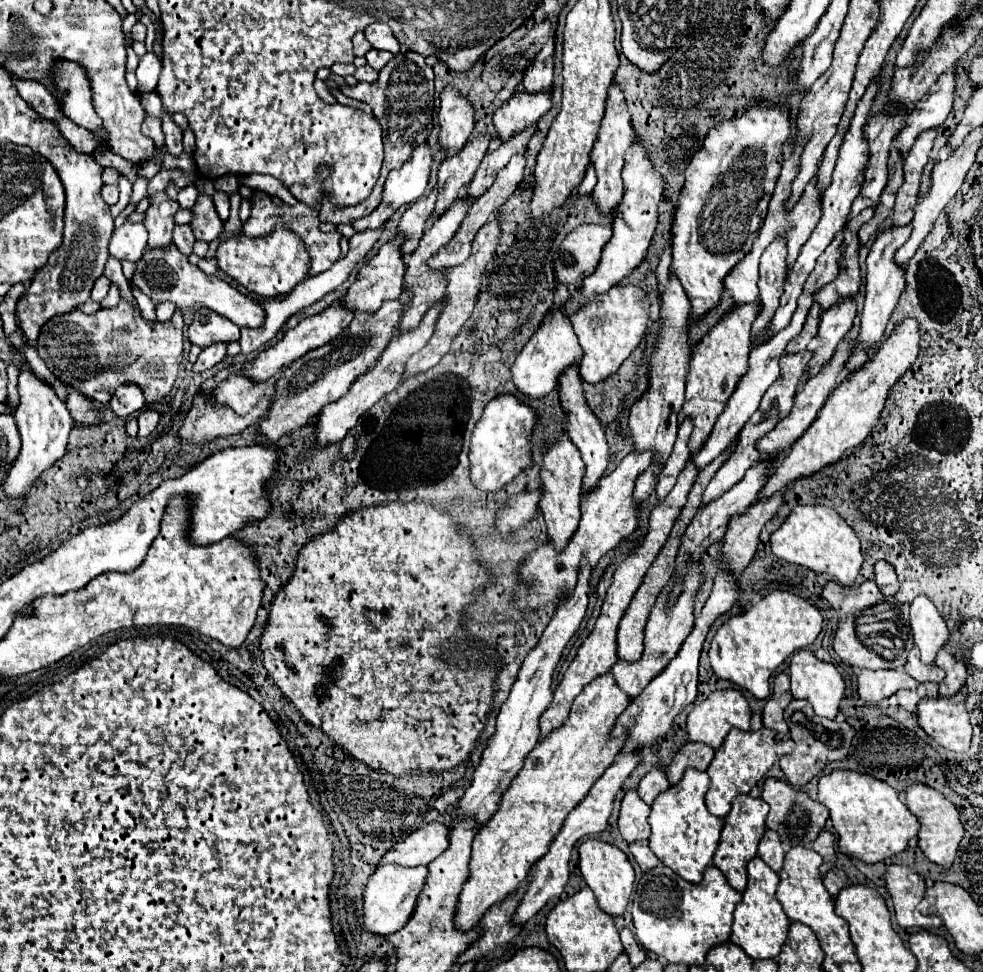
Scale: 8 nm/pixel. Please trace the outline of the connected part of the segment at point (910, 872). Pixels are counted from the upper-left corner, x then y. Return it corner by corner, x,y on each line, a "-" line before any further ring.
891,864
887,868
887,874
885,874
885,882
887,882
887,890
893,898
893,904
895,904
895,918
897,918
897,924
901,928
939,928
943,922
941,918
937,916
923,916
917,908
917,904
923,900
923,894
925,894
925,880
909,866
895,866

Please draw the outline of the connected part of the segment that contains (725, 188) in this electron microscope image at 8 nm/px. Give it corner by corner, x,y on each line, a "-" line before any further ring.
753,104
741,116
723,120
717,128
713,128
699,152
691,158
685,174
687,182
679,196
679,206
673,216
673,262
671,272
679,278
685,294
691,302
689,322
697,322
709,310
713,310
721,302
721,294
725,292
725,276
741,262
753,244
763,220
767,216
767,206
775,190
775,182
779,176
779,168
783,162
783,144
791,134
789,108
781,104

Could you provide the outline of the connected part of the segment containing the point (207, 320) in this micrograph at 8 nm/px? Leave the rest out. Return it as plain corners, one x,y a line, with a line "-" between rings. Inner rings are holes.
199,308
187,334
191,344
207,348
211,344
229,344
239,340
239,326
209,308

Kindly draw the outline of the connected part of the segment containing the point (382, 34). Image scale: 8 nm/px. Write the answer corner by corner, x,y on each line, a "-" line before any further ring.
373,22
373,24
365,30
365,36
367,36
367,40
373,44
373,48
399,54
399,42
397,42
393,30
391,30
387,24
383,24
383,22

